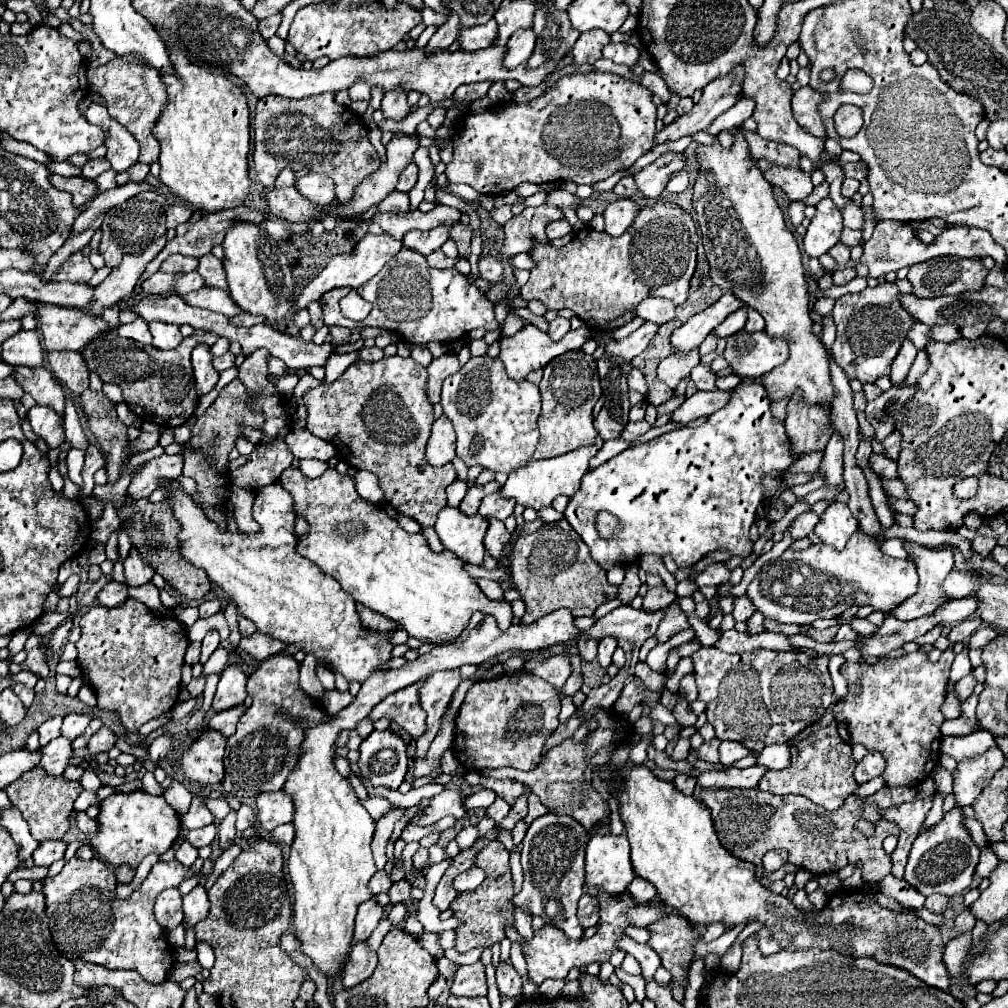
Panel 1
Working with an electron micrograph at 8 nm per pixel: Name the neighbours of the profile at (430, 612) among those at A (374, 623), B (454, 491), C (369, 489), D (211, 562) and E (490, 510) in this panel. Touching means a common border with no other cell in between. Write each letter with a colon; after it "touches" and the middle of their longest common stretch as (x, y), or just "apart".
A: touches (379, 613)
B: apart
C: touches (363, 497)
D: touches (323, 571)
E: apart

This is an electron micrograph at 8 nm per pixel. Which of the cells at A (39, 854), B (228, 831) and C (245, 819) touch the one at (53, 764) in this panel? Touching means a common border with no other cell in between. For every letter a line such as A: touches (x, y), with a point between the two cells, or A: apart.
A: apart
B: apart
C: apart

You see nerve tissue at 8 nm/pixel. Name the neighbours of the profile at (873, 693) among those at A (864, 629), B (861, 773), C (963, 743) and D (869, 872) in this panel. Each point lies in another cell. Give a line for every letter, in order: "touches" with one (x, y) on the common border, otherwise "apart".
A: apart
B: touches (883, 758)
C: touches (940, 744)
D: touches (899, 786)

